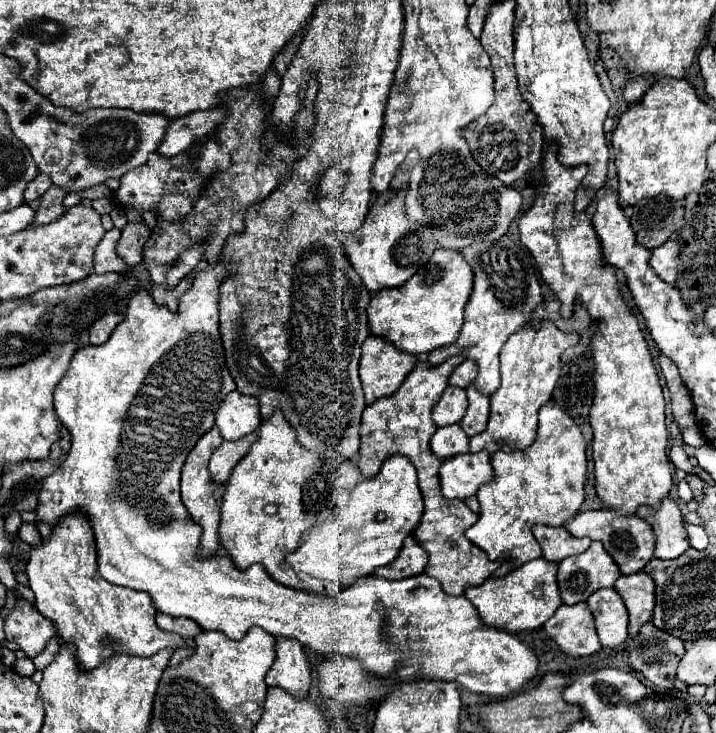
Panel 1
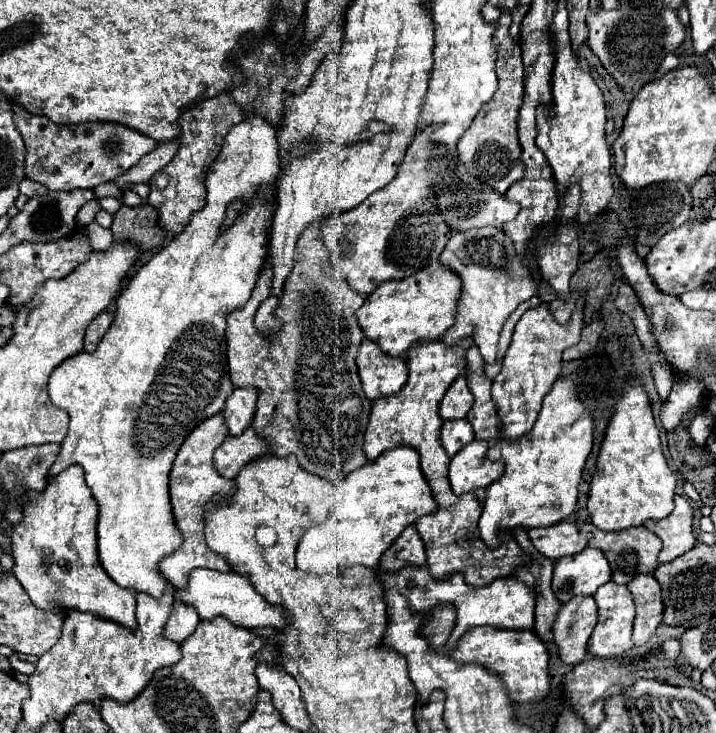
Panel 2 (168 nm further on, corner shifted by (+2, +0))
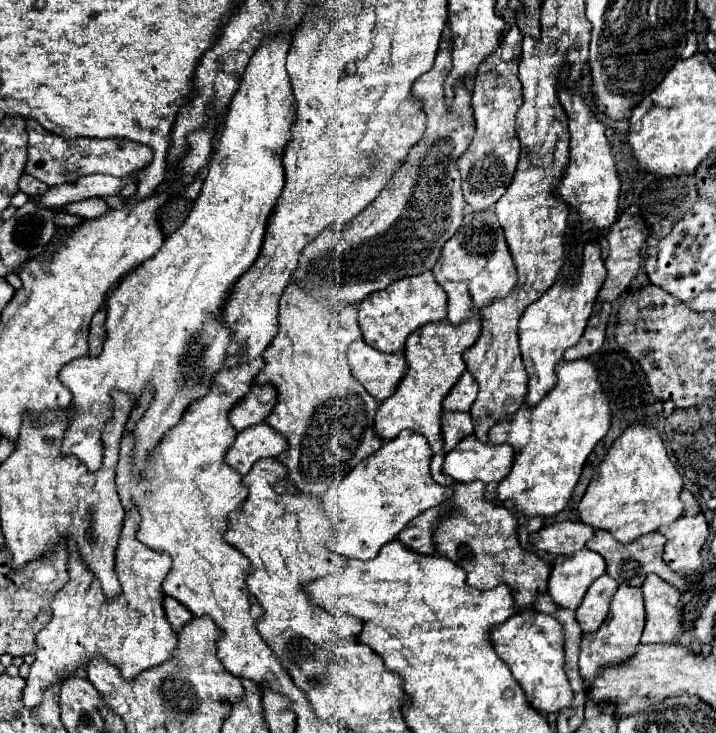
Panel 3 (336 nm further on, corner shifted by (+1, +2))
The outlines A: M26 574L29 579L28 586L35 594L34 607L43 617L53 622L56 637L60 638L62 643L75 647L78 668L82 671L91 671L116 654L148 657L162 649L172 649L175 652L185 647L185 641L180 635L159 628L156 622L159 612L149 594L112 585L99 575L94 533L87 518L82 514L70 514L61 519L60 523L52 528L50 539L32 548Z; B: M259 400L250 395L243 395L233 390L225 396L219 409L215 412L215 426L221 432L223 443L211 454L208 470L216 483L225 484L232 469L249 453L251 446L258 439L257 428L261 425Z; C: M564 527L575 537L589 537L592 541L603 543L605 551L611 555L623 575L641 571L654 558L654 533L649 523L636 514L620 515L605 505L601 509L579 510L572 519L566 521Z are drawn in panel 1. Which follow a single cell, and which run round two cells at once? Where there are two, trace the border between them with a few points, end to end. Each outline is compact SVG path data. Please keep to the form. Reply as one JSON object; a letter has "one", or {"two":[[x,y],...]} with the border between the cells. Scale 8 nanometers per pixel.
{"A":"one","B":{"two":[[255,432],[249,432],[236,440],[224,440]]},"C":"one"}

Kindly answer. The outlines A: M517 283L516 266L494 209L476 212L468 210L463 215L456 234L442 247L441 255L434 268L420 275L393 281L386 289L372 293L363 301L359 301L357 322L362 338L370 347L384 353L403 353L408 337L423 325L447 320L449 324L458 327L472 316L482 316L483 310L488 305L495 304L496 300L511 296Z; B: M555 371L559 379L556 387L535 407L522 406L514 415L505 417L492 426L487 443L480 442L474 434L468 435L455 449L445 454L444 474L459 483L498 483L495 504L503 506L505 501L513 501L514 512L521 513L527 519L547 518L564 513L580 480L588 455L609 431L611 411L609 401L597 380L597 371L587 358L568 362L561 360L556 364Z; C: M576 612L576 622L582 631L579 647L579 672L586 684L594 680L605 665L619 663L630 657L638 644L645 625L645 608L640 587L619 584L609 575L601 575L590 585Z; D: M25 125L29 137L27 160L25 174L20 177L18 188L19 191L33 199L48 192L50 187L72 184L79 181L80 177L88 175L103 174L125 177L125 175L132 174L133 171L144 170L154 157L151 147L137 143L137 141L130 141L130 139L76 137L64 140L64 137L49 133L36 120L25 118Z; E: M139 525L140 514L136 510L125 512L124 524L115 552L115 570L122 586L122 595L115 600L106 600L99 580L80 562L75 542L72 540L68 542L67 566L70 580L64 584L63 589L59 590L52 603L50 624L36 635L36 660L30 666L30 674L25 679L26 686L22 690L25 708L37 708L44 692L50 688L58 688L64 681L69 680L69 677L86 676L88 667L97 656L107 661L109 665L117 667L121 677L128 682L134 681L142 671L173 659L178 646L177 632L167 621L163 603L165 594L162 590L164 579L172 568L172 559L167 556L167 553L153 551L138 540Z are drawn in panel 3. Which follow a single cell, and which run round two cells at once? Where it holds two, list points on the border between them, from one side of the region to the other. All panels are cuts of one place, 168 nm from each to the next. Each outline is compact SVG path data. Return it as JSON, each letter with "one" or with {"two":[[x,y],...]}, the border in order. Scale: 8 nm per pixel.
{"A":{"two":[[432,270],[434,279],[446,293],[447,319]]},"B":{"two":[[487,443],[506,443],[512,449],[511,467],[498,483]]},"C":{"two":[[618,583],[611,594],[604,620],[595,630],[583,634]]},"D":{"two":[[25,174],[27,173],[42,180],[49,187]]},"E":"one"}

